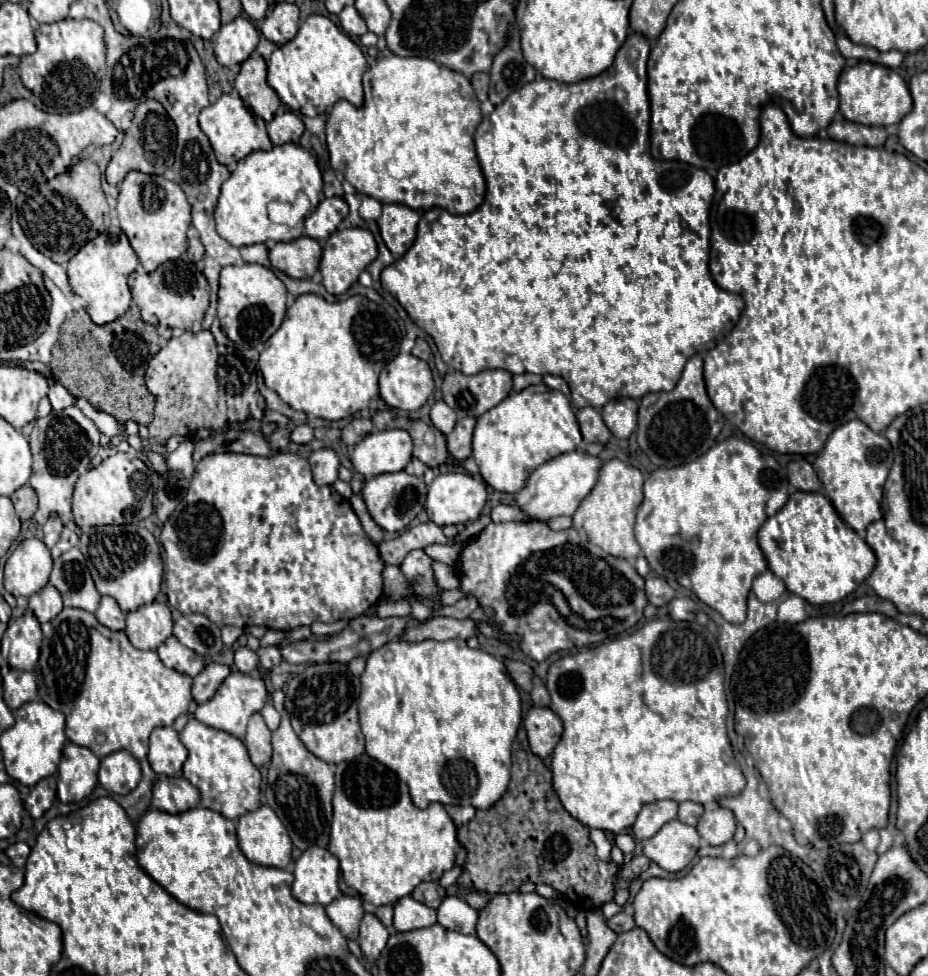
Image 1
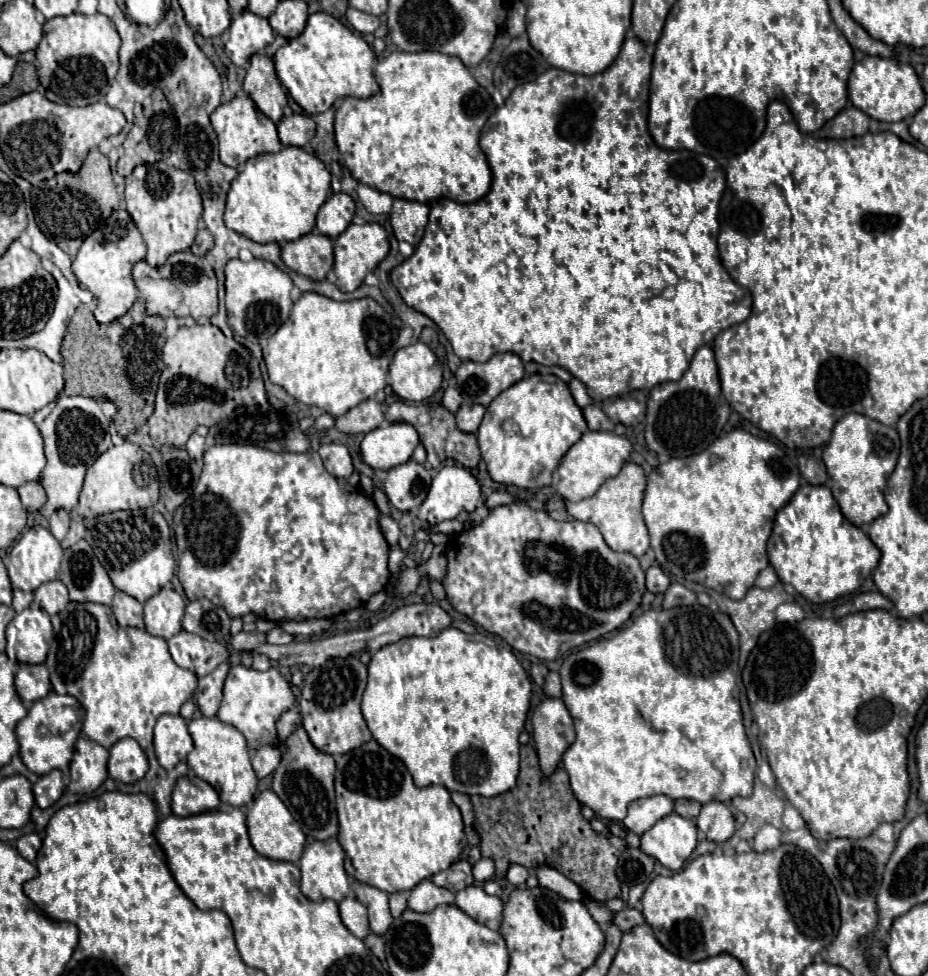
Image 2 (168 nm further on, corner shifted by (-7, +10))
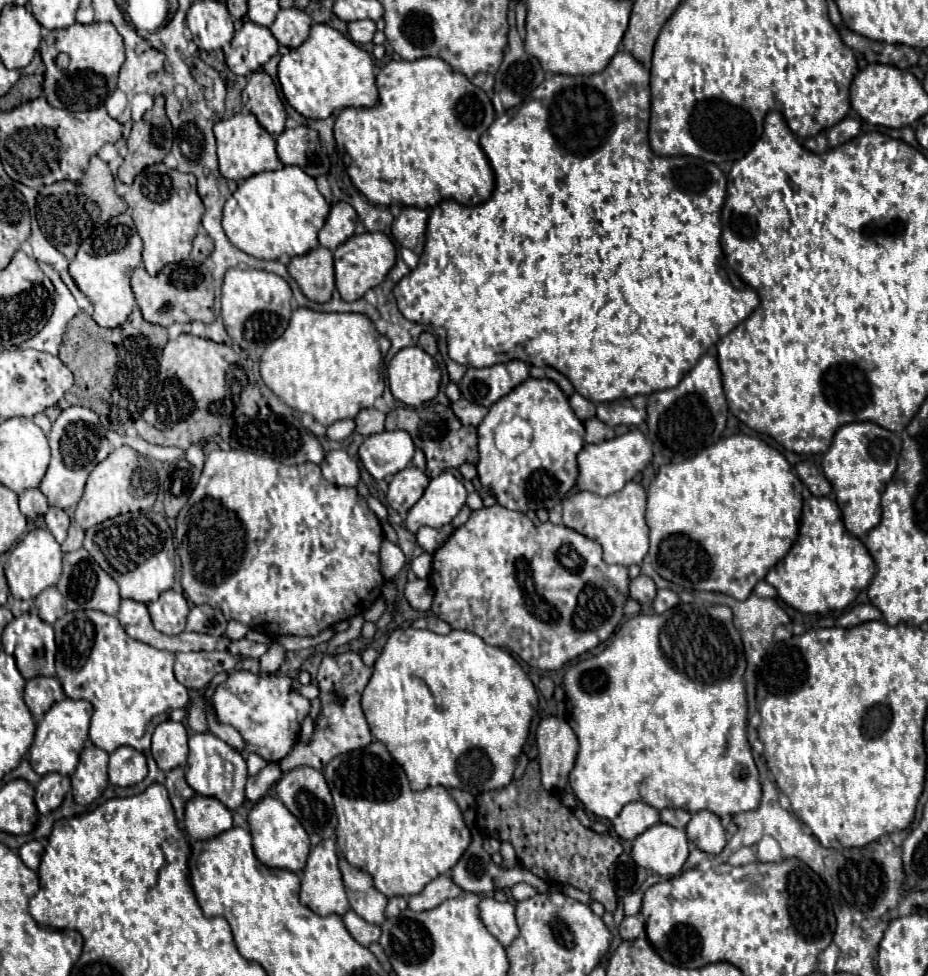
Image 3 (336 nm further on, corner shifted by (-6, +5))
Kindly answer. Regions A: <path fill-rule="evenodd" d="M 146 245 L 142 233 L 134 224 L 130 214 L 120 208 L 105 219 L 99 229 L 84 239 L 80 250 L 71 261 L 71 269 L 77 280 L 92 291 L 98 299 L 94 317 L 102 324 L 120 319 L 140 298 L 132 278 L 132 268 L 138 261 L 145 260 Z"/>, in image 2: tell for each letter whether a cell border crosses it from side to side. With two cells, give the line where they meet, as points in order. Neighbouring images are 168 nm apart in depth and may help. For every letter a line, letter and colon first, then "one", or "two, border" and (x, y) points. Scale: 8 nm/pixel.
A: one

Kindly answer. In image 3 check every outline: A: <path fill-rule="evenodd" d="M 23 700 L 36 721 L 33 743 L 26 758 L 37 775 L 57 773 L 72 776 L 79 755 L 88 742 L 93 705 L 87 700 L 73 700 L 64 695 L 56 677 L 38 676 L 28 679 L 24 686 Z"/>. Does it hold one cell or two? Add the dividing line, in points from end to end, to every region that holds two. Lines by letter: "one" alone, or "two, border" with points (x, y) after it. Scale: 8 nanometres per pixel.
A: two, border (64, 696), (55, 701), (36, 721)

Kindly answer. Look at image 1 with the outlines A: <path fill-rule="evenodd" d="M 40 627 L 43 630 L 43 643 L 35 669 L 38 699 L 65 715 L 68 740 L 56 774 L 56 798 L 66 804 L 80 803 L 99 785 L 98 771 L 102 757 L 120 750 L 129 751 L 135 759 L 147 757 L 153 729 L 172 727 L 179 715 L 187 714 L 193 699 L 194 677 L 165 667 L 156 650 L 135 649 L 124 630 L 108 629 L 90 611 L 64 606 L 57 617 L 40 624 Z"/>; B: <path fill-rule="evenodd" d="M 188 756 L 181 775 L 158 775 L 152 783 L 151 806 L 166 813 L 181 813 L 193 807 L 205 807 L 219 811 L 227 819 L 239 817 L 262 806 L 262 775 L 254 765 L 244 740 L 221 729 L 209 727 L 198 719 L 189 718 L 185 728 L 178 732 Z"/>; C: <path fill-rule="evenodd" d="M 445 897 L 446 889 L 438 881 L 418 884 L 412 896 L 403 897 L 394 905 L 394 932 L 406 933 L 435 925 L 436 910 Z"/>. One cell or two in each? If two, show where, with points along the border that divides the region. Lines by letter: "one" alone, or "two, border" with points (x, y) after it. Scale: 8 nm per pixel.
A: two, border (68, 741), (71, 740), (86, 746), (99, 760)
B: two, border (181, 776), (184, 776), (198, 791), (200, 805)
C: two, border (412, 895), (416, 900), (436, 909)

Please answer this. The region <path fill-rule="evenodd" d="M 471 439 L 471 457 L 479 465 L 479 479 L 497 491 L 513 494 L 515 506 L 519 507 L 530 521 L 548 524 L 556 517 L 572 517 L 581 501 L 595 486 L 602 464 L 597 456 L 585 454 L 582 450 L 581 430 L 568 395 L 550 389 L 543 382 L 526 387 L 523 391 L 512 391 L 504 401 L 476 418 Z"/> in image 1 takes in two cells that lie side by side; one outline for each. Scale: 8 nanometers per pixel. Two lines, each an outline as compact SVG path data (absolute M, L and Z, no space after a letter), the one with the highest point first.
M543 382L540 385L526 387L523 391L512 391L504 401L476 418L475 430L471 439L471 457L479 465L479 479L485 482L486 486L490 485L497 491L513 495L525 486L529 474L539 465L563 453L576 451L583 445L581 430L570 398L561 391L550 389Z
M582 447L551 459L529 474L524 487L514 494L515 506L519 507L530 521L548 524L556 517L575 514L581 501L595 486L602 461L597 456L585 454Z

